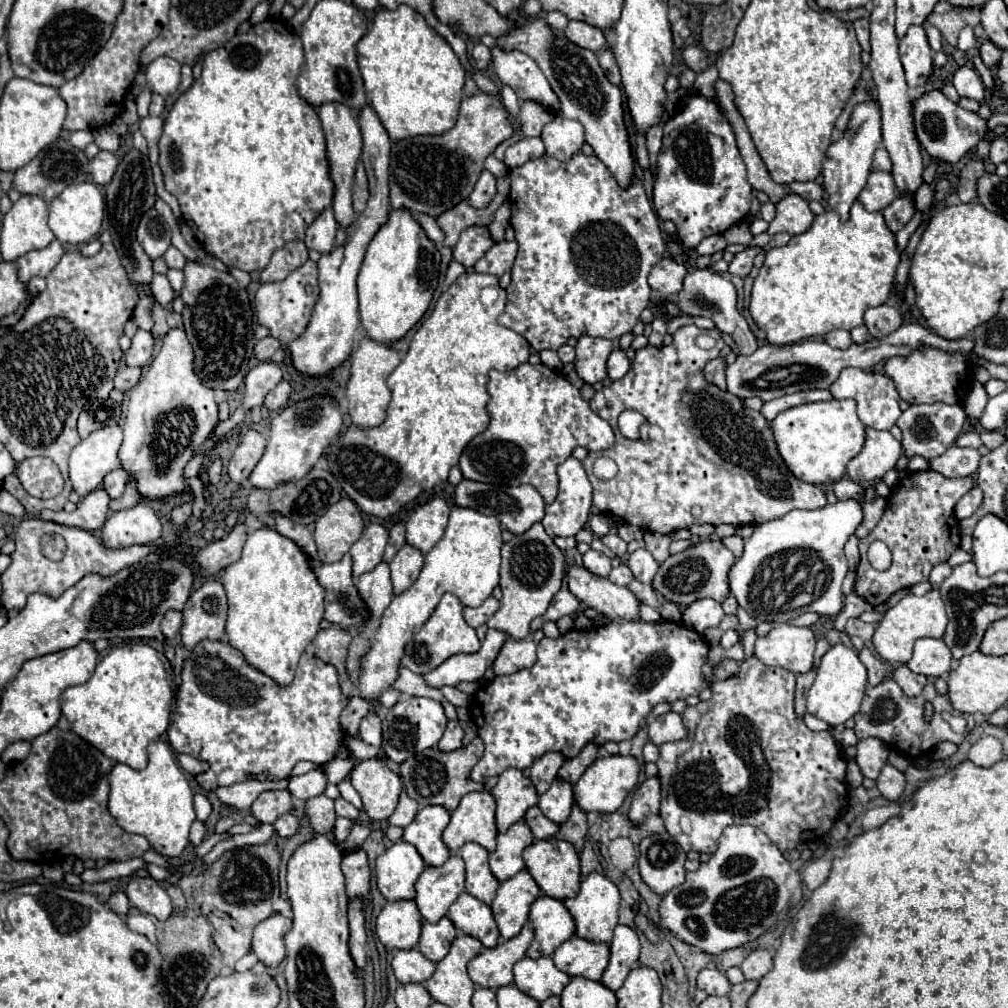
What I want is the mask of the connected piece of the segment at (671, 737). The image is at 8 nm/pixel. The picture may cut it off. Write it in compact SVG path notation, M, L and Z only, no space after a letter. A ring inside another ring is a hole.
M663 713L659 715L653 723L649 723L649 739L655 745L663 745L667 741L677 741L677 739L687 739L687 729L683 727L681 715L679 713Z

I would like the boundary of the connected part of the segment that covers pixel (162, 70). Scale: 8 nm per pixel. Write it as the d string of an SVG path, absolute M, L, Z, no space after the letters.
M159 57L147 65L147 87L151 93L167 99L179 87L181 65L171 57Z

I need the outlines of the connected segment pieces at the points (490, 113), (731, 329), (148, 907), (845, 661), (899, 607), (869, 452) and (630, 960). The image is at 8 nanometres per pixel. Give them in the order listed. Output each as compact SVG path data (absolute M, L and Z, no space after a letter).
M479 93L461 101L457 123L443 135L421 135L393 143L391 151L391 209L407 209L439 217L465 201L473 191L487 155L513 133L499 99Z
M691 269L683 279L683 289L677 293L677 305L687 315L699 315L699 317L713 319L719 331L729 333L733 337L733 341L739 347L739 355L751 355L757 349L757 339L753 331L749 329L747 319L737 309L737 289L723 275L711 269Z
M133 877L125 893L133 907L157 917L159 921L165 921L173 911L167 891L153 877Z
M843 643L833 645L821 657L821 663L819 663L819 669L817 669L817 679L815 679L815 683L813 683L813 687L809 689L809 695L807 695L807 711L811 715L827 721L829 725L845 723L847 719L851 719L859 711L861 699L863 699L863 693L865 693L865 687L867 687L865 683L867 683L867 669L859 661L857 653Z
M931 589L929 593L925 593L921 597L909 593L895 607L891 607L885 613L883 621L879 623L879 627L873 635L873 645L881 659L885 659L893 665L907 663L913 655L915 641L921 637L941 637L945 633L945 625L947 625L947 613L945 613L945 605L943 605L937 589Z
M867 429L867 441L863 451L853 457L847 465L847 475L859 485L883 479L883 475L893 469L901 453L901 443L893 439L889 431Z
M617 925L611 941L609 967L605 969L601 983L611 991L617 991L627 979L629 971L637 965L639 959L639 937L637 931L627 925Z

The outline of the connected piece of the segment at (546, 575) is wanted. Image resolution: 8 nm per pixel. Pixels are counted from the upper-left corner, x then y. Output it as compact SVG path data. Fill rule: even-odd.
M535 523L527 533L515 535L509 543L505 543L501 557L499 587L503 591L503 599L499 611L487 621L487 627L505 631L511 639L525 639L529 635L529 623L547 611L553 595L561 589L567 563L561 549L545 533L541 523Z

